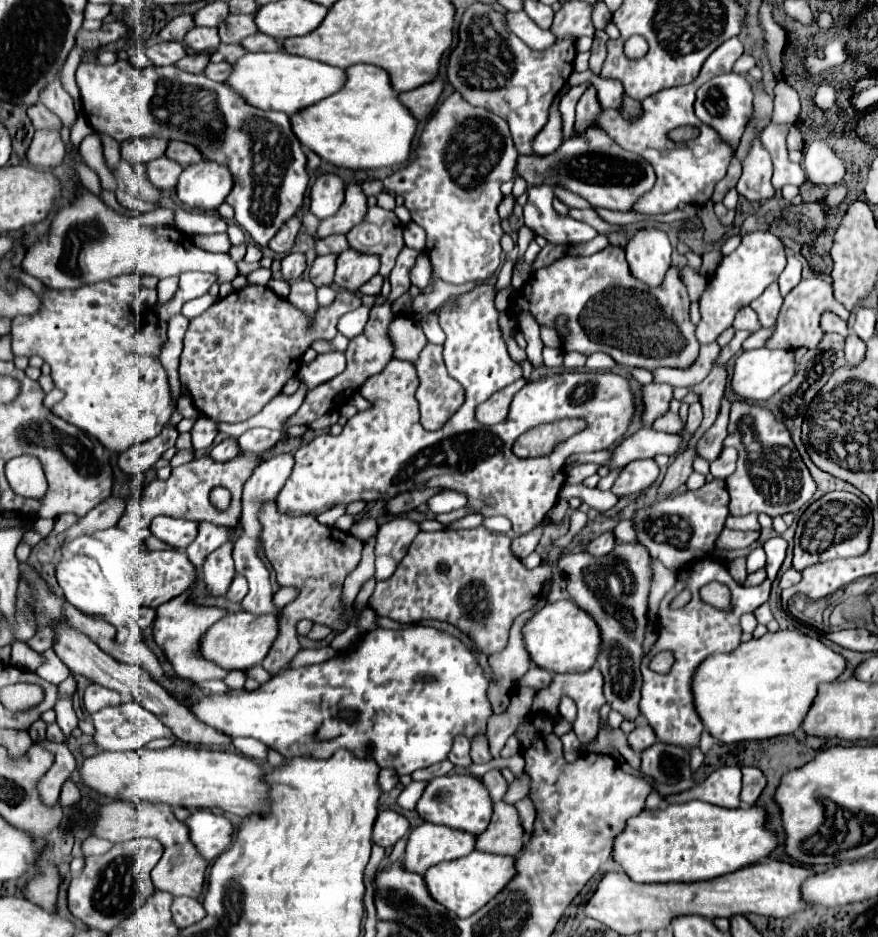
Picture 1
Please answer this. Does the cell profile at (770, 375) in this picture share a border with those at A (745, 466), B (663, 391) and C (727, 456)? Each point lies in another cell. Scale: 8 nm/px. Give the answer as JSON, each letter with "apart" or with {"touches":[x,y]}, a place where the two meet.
{"A":{"touches":[750,402]},"B":"apart","C":"apart"}

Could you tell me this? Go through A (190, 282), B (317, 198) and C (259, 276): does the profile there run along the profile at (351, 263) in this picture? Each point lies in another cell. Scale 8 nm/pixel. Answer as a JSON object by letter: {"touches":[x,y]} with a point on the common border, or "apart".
{"A":"apart","B":"apart","C":"apart"}

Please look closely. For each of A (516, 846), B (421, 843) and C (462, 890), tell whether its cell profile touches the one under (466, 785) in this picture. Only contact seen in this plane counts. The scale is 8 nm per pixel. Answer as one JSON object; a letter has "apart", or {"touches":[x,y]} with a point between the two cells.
{"A":{"touches":[489,821]},"B":{"touches":[451,827]},"C":"apart"}

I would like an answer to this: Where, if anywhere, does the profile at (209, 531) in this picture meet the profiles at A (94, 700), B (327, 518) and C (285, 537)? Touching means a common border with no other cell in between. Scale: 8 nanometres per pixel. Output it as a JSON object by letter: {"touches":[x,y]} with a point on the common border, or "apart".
{"A":"apart","B":"apart","C":"apart"}

